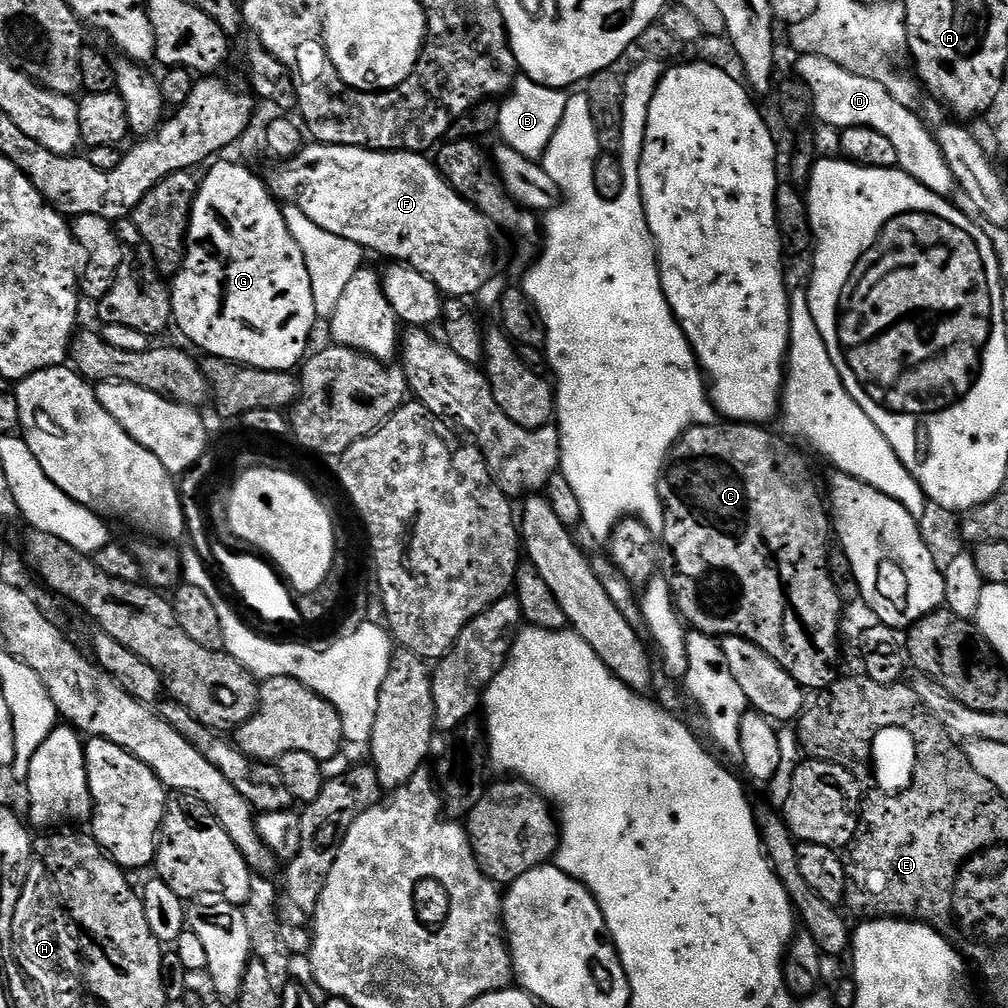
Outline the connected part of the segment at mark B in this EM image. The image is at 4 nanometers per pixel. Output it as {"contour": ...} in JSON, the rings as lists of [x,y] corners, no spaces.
{"contour":[[[517,75],[511,92],[503,97],[500,104],[498,136],[504,139],[501,141],[518,154],[539,161],[558,130],[558,122],[562,122],[562,114],[566,114],[568,97],[567,91],[542,86],[526,75]]]}

